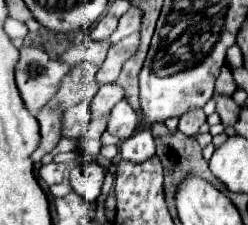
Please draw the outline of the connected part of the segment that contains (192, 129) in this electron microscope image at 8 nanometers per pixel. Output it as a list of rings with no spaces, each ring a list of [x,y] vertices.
[[[196,108],[196,110],[190,110],[186,114],[180,116],[180,124],[178,124],[178,130],[188,134],[188,136],[196,136],[198,134],[198,128],[206,122],[206,114]]]

